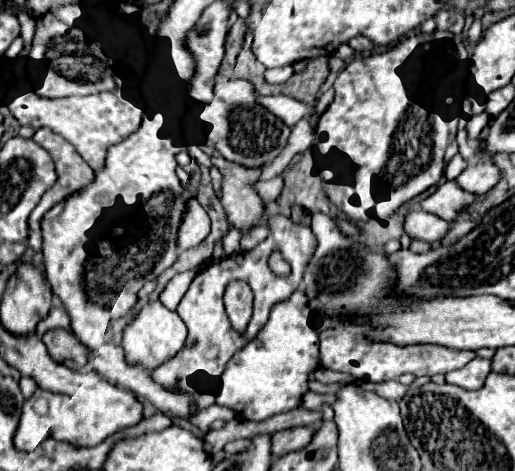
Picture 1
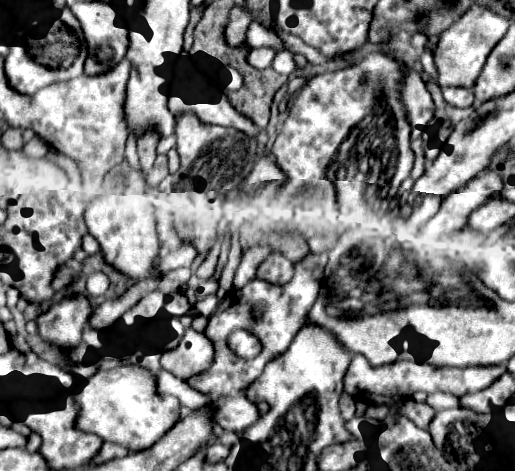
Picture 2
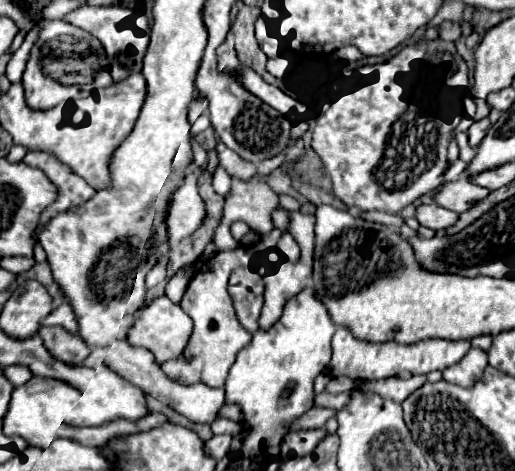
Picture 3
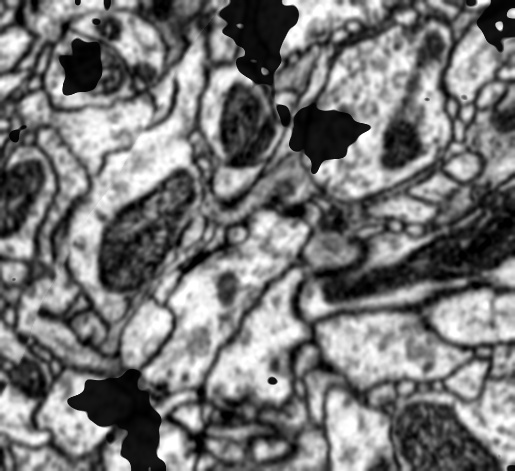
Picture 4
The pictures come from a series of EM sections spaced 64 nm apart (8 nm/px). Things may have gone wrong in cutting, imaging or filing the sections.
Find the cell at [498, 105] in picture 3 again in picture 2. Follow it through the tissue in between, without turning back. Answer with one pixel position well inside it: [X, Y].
[461, 98]

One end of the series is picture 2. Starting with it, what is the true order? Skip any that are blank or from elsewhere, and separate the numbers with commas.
2, 3, 1, 4

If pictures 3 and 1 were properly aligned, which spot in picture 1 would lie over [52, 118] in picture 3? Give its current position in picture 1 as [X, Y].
[60, 107]

